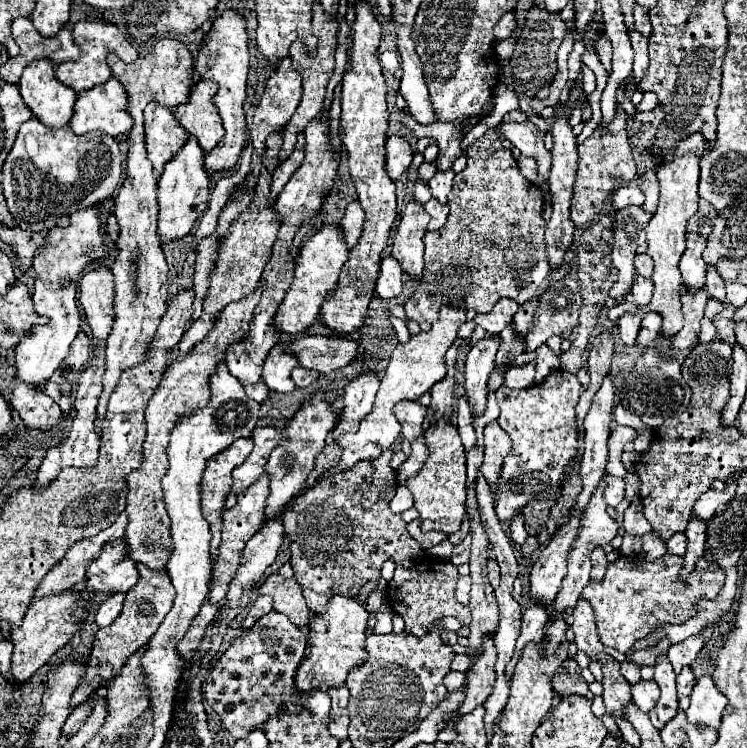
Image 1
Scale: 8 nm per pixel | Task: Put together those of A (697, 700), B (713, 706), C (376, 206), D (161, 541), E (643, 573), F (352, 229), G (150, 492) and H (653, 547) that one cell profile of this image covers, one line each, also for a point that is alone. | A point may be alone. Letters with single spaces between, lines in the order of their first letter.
A B
C
D G
E
F
H

